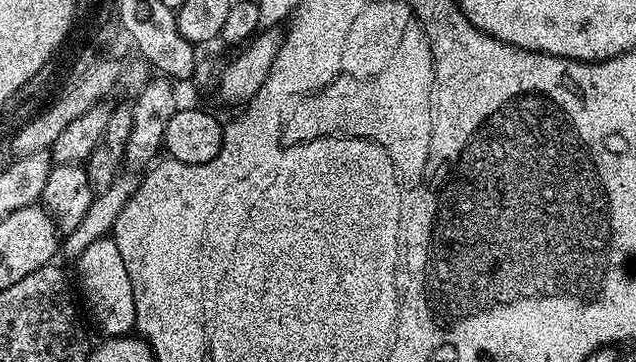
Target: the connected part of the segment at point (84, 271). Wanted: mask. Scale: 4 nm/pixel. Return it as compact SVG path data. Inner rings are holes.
M108 236L101 240L93 240L85 252L77 260L79 266L79 282L77 278L77 290L87 301L87 310L91 313L91 318L95 321L97 329L107 338L121 338L130 335L135 330L135 305L133 304L133 283L129 281L129 272L125 269L121 257L121 251L117 248L114 237Z

